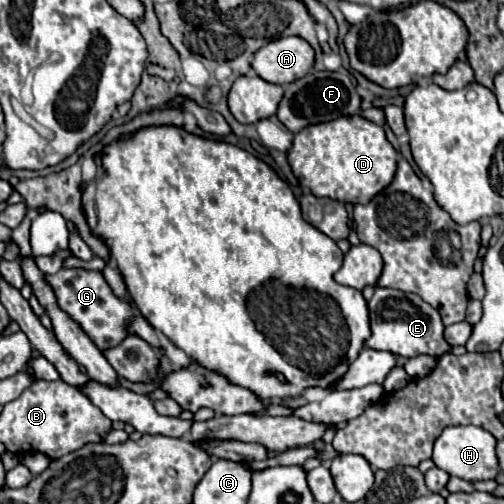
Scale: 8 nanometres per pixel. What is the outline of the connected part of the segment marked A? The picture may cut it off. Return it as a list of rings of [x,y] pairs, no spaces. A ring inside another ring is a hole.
[[[281,37],[267,43],[253,57],[251,67],[267,83],[287,85],[309,73],[315,65],[313,47],[301,37]]]

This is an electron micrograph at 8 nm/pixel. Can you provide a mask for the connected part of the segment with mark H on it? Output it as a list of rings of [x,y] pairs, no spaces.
[[[459,425],[459,427],[447,427],[439,439],[435,441],[433,449],[433,461],[439,469],[447,471],[451,477],[459,477],[465,481],[483,481],[483,479],[495,479],[499,473],[499,463],[495,457],[495,437],[475,425]]]

